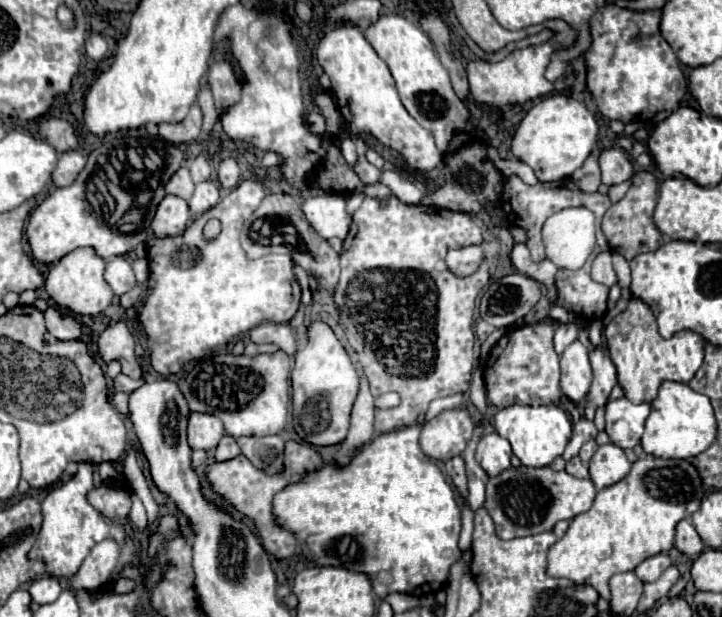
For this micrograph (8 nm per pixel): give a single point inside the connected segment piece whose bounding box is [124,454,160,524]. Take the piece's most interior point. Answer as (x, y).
(134, 478)

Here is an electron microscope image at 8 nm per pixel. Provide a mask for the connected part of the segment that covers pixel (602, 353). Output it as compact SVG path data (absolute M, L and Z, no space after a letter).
M594 348L590 352L590 362L592 362L592 368L594 368L594 380L592 380L590 392L586 396L584 418L594 420L596 408L606 406L608 396L610 396L612 388L616 386L616 368L614 368L606 348L602 348L602 350Z

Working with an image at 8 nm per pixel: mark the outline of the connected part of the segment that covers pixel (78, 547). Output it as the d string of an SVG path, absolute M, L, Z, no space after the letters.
M88 462L78 464L78 472L66 484L51 490L41 504L42 528L36 544L30 550L30 558L38 558L46 562L46 570L52 576L72 578L98 540L114 538L120 544L124 544L126 538L124 528L106 522L104 516L98 510L94 510L92 504L88 502L88 492L92 488L92 474L94 474L92 464Z

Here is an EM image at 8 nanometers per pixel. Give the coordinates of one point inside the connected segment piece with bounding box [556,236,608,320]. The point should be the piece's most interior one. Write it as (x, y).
(576, 290)

